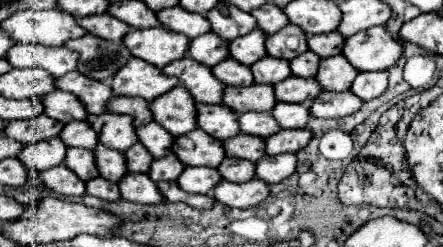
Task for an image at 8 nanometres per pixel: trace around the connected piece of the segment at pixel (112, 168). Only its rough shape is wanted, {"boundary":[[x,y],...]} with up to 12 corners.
{"boundary":[[98,144],[96,166],[106,180],[128,172],[122,152]]}

